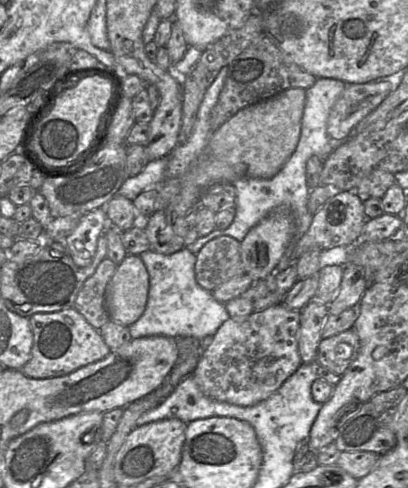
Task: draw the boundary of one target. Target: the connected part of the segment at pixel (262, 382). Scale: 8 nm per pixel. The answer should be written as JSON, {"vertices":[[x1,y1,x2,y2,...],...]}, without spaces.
{"vertices":[[282,304,271,306,260,312,253,312,246,318,234,319,230,317,220,326,220,328,217,330,216,334,213,337,212,343,206,350,204,350,192,376,194,377,195,381,197,382,203,393,211,398,239,406,253,406,269,398,274,392,276,392,282,386,286,379,289,378,302,364,298,350,299,329,300,311,287,309]]}

